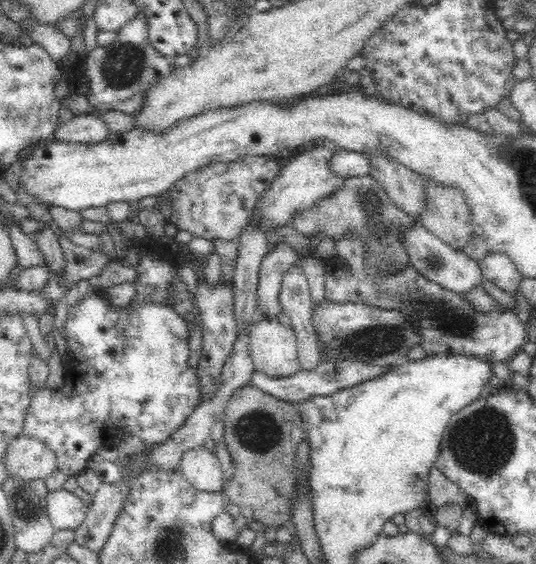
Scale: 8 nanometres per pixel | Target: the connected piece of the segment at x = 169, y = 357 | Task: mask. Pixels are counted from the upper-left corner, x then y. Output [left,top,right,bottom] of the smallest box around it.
[21,293,199,476]

